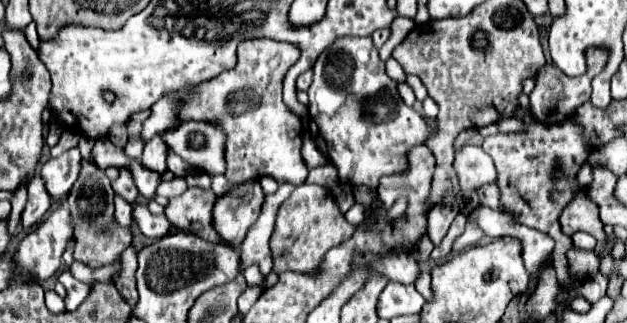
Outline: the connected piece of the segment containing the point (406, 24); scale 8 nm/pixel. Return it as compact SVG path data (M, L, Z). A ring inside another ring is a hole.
M395 17L393 19L393 25L389 27L391 29L391 37L387 39L387 43L379 49L379 57L382 61L387 61L391 57L391 51L407 37L407 33L415 27L415 23L407 17Z

